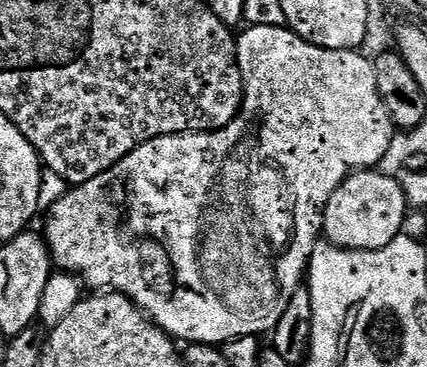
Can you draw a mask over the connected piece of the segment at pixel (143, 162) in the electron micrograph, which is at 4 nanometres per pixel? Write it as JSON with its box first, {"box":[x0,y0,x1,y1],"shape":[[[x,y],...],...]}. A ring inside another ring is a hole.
{"box":[43,25,395,348],"shape":[[[288,25],[283,26],[249,26],[240,31],[237,38],[237,63],[241,69],[241,77],[243,79],[243,93],[241,95],[241,111],[238,112],[237,118],[231,120],[231,124],[227,124],[221,130],[210,130],[208,132],[198,132],[196,134],[172,134],[171,136],[163,136],[151,140],[147,144],[143,144],[139,148],[135,148],[135,152],[131,152],[123,160],[119,160],[107,172],[103,172],[99,176],[95,176],[95,180],[87,180],[81,186],[75,186],[66,189],[65,195],[50,208],[47,212],[49,218],[45,222],[45,230],[43,229],[43,237],[45,243],[49,245],[49,253],[53,259],[54,267],[58,271],[76,274],[86,287],[94,286],[92,289],[97,292],[116,292],[126,294],[130,300],[140,310],[143,311],[156,326],[168,334],[170,338],[181,344],[196,344],[198,346],[216,346],[218,348],[225,343],[235,340],[239,336],[258,336],[268,335],[278,324],[283,316],[283,312],[287,312],[287,304],[291,304],[291,296],[295,296],[297,290],[302,289],[303,283],[307,278],[309,268],[309,257],[315,252],[319,239],[322,237],[323,216],[327,208],[327,200],[331,200],[331,196],[335,192],[335,188],[339,188],[339,184],[343,184],[343,180],[348,178],[354,170],[368,170],[376,167],[383,160],[383,156],[387,152],[387,148],[391,148],[391,140],[395,136],[395,127],[393,120],[389,115],[387,108],[384,106],[383,100],[380,98],[379,86],[376,84],[376,68],[374,63],[368,58],[365,59],[361,52],[357,50],[328,50],[327,48],[319,48],[313,46],[307,40],[303,40]],[[161,246],[165,249],[165,254],[169,257],[169,266],[173,269],[173,275],[169,278],[170,290],[161,290]]]}

